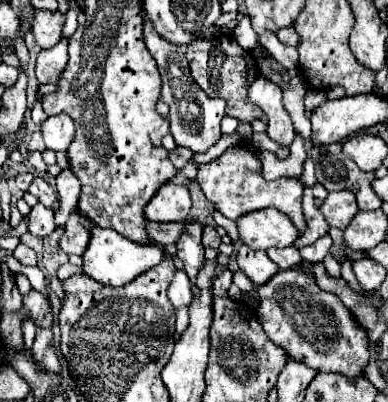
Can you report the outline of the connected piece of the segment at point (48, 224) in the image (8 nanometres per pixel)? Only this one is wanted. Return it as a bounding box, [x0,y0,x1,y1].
[29,204,55,236]

